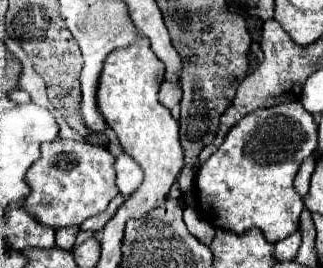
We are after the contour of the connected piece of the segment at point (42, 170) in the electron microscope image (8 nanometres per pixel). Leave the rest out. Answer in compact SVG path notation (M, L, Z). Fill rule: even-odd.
M57 139L43 143L41 157L27 171L31 195L23 201L23 209L53 229L81 225L85 219L107 209L109 201L119 193L115 185L115 157L105 149L85 141Z

